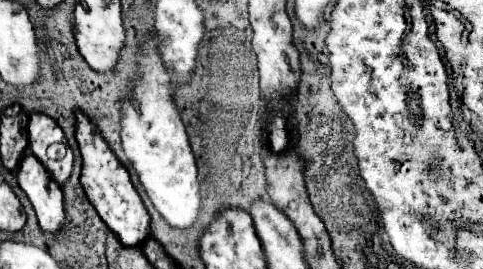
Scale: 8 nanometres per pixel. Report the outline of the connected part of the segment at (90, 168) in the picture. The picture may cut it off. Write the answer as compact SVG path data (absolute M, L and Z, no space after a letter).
M79 114L79 122L77 122L77 142L83 156L81 186L89 202L95 206L97 214L107 224L107 228L119 238L119 242L123 242L123 246L129 248L143 246L143 242L151 236L151 216L145 210L145 204L139 198L137 190L133 188L129 180L129 172L115 158L107 142L101 138L101 134L95 130L95 126L91 126L91 122L83 114Z

